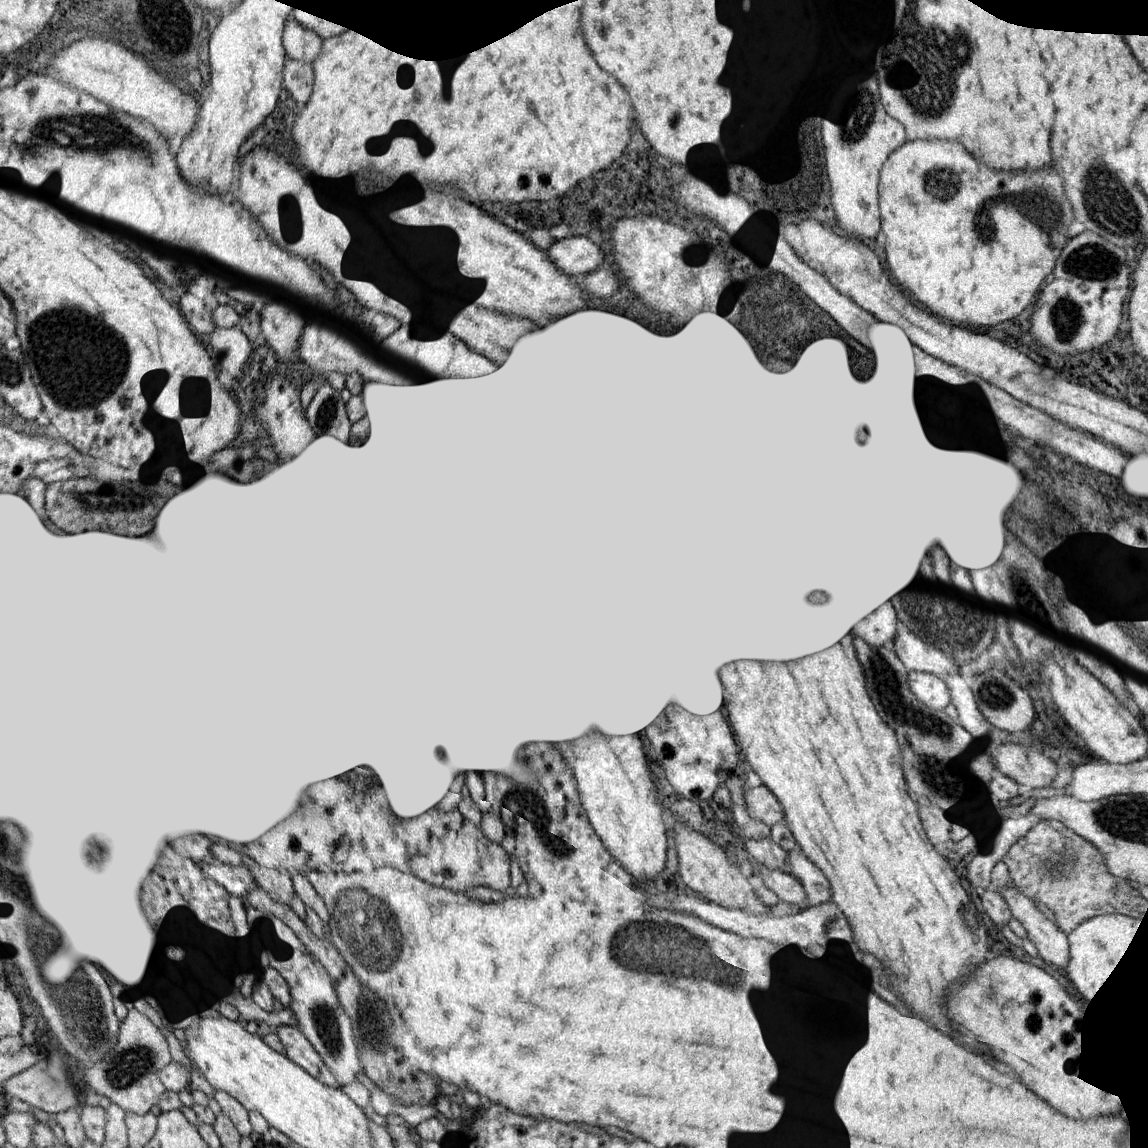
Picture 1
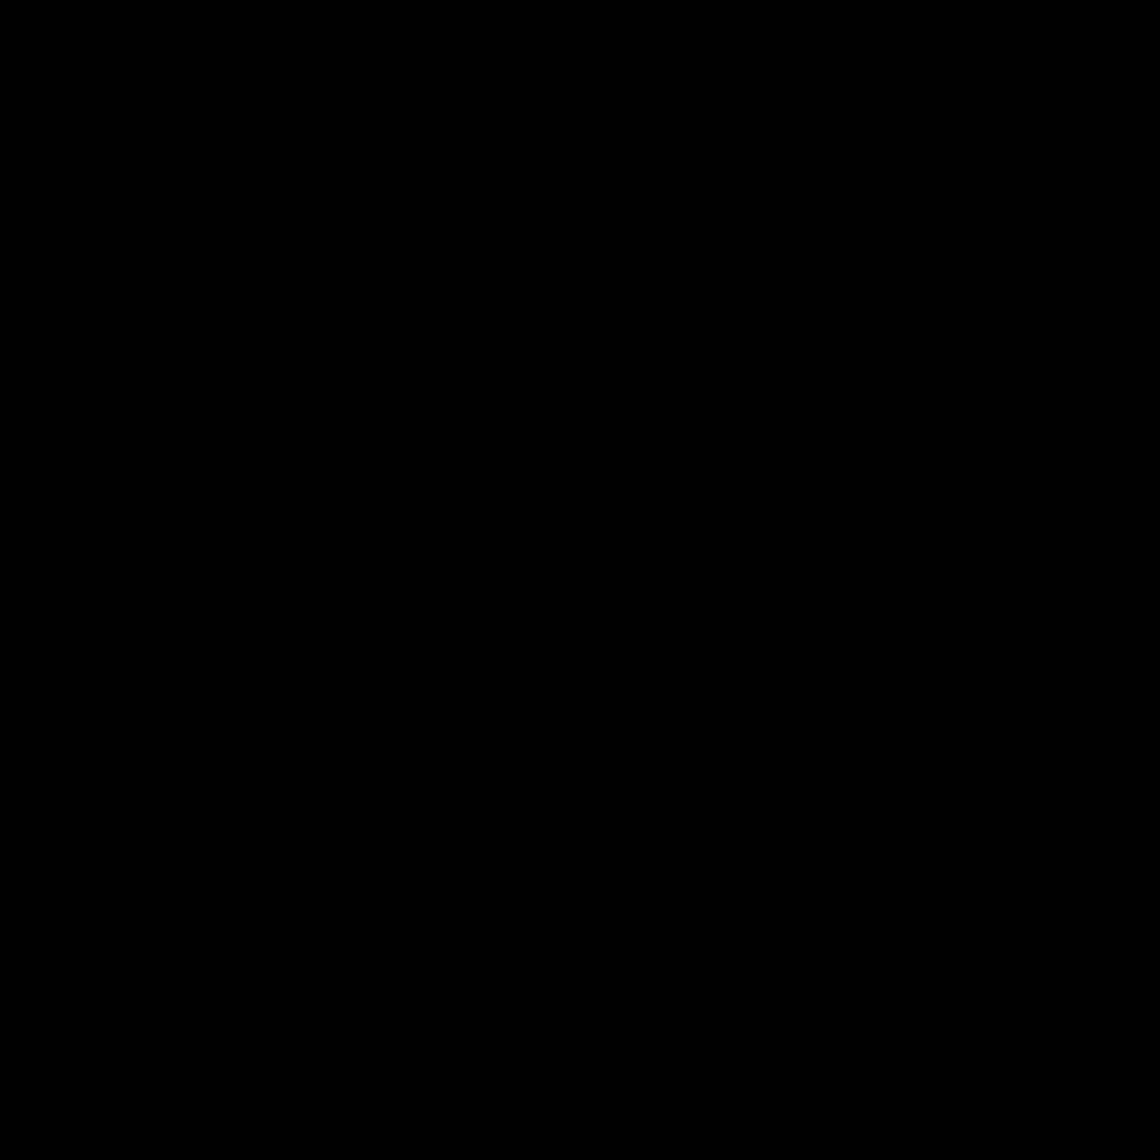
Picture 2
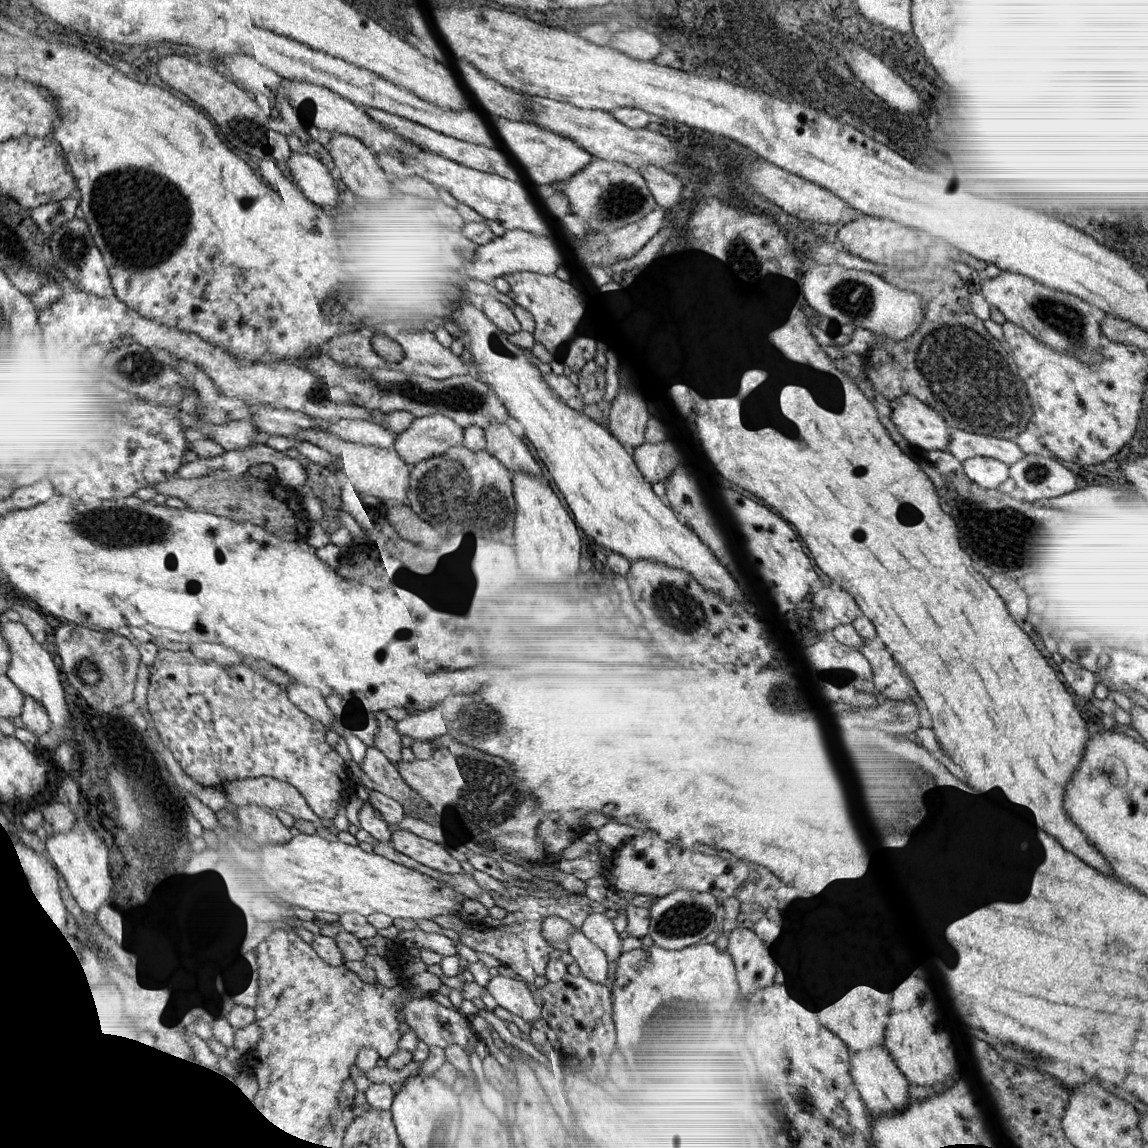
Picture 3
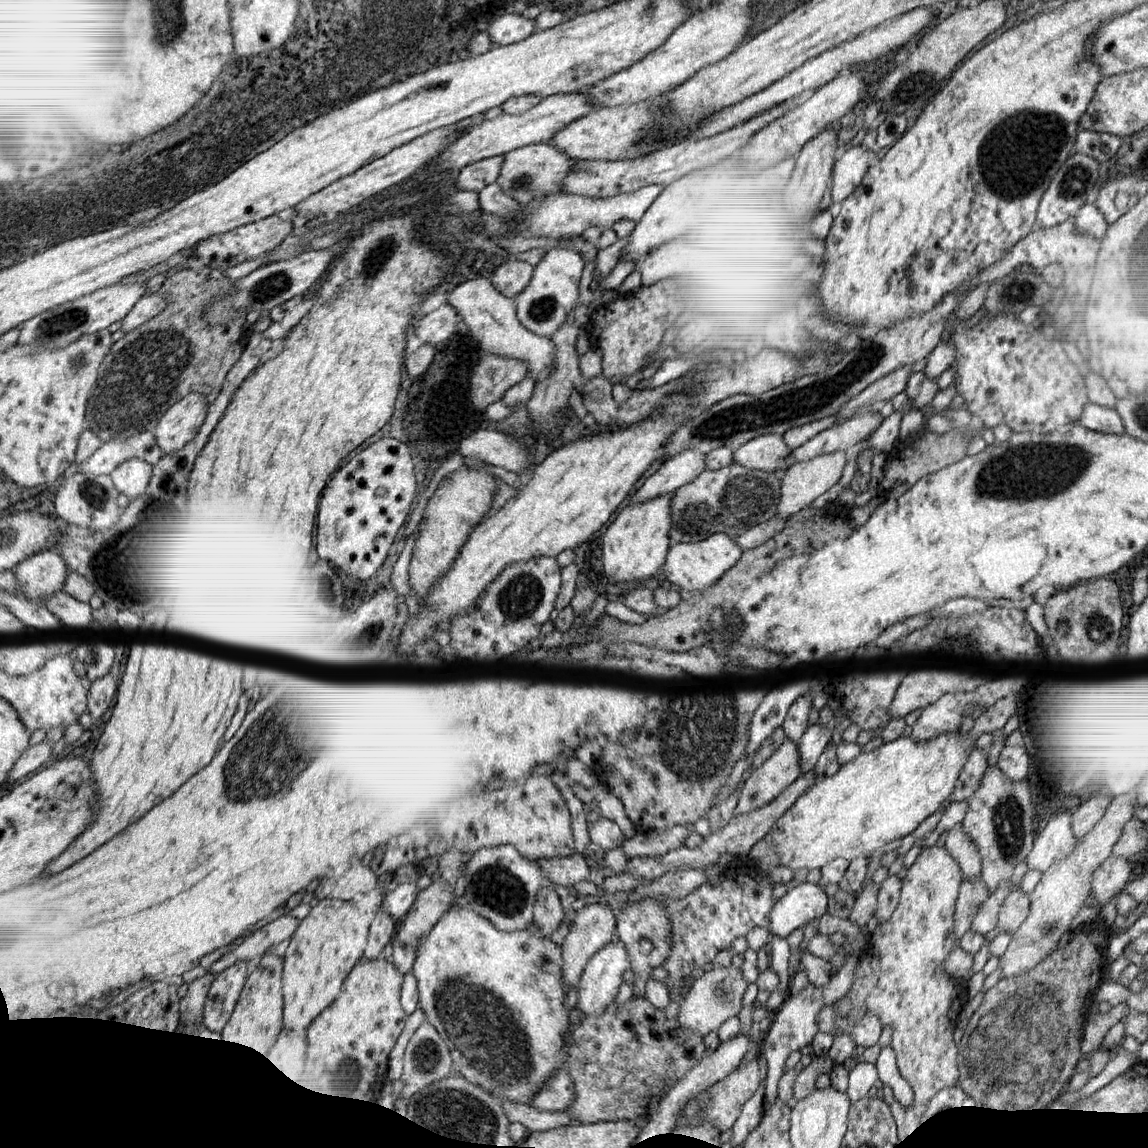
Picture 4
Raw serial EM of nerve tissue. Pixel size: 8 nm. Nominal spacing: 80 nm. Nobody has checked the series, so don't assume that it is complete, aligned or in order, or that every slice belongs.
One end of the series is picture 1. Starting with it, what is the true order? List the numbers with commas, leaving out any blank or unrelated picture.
1, 3, 4

